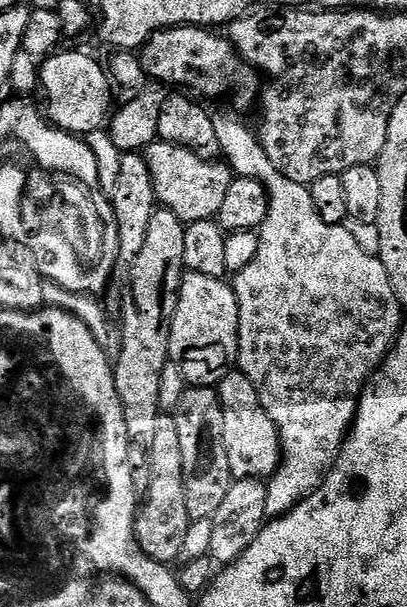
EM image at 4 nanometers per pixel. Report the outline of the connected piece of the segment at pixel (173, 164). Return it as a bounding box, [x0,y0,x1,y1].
[142,140,233,224]

